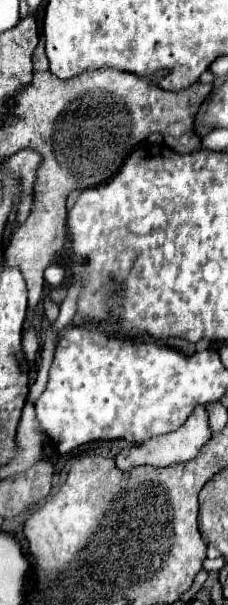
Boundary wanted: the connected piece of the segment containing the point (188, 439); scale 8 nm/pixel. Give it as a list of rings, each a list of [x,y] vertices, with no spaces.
[[[197,406],[193,410],[193,414],[187,418],[187,422],[181,428],[177,428],[175,432],[157,436],[157,438],[149,438],[149,440],[145,440],[139,446],[131,446],[131,448],[121,450],[115,456],[115,462],[117,462],[117,468],[123,470],[123,472],[125,470],[131,470],[133,466],[139,466],[139,464],[151,464],[151,466],[163,468],[163,466],[171,466],[171,464],[177,464],[177,462],[187,462],[187,460],[191,460],[191,458],[195,458],[199,454],[201,446],[209,438],[211,438],[211,428],[209,428],[207,410],[205,410],[205,406]]]

